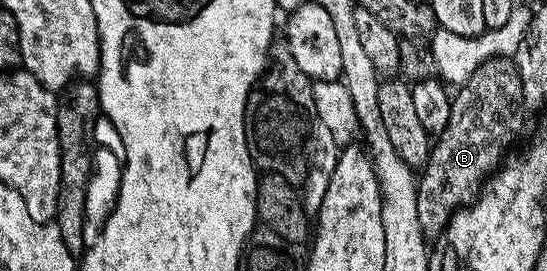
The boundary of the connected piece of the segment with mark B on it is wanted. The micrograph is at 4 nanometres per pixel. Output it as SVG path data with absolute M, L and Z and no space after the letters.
M510 57L483 62L456 90L459 91L454 91L451 99L449 124L434 139L431 157L417 178L417 220L427 240L438 239L455 213L478 198L487 179L508 157L507 149L523 126L516 111L521 106L521 80Z

